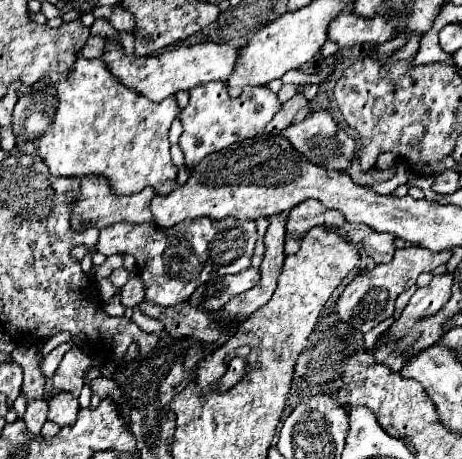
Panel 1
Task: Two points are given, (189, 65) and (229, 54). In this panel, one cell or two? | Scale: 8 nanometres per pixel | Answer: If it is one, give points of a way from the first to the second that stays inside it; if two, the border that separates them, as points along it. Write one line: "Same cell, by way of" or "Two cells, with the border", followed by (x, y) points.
Same cell, by way of (209, 64)

